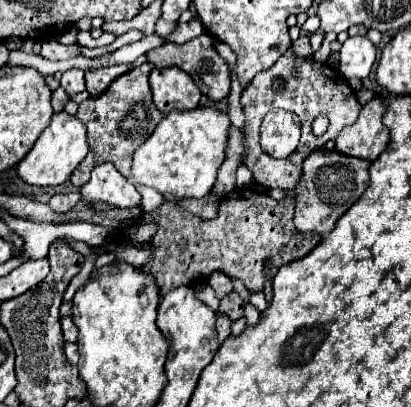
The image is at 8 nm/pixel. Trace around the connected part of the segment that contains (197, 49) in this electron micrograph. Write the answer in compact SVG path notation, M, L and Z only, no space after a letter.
M201 34L195 40L189 40L185 44L173 44L173 42L165 42L163 46L159 46L157 50L151 50L149 54L149 62L155 64L157 68L165 68L165 66L177 66L181 70L185 70L189 76L195 78L195 82L199 84L201 92L205 96L209 96L211 100L223 100L229 96L231 90L231 72L227 62L215 52L213 48L213 40L209 34Z

